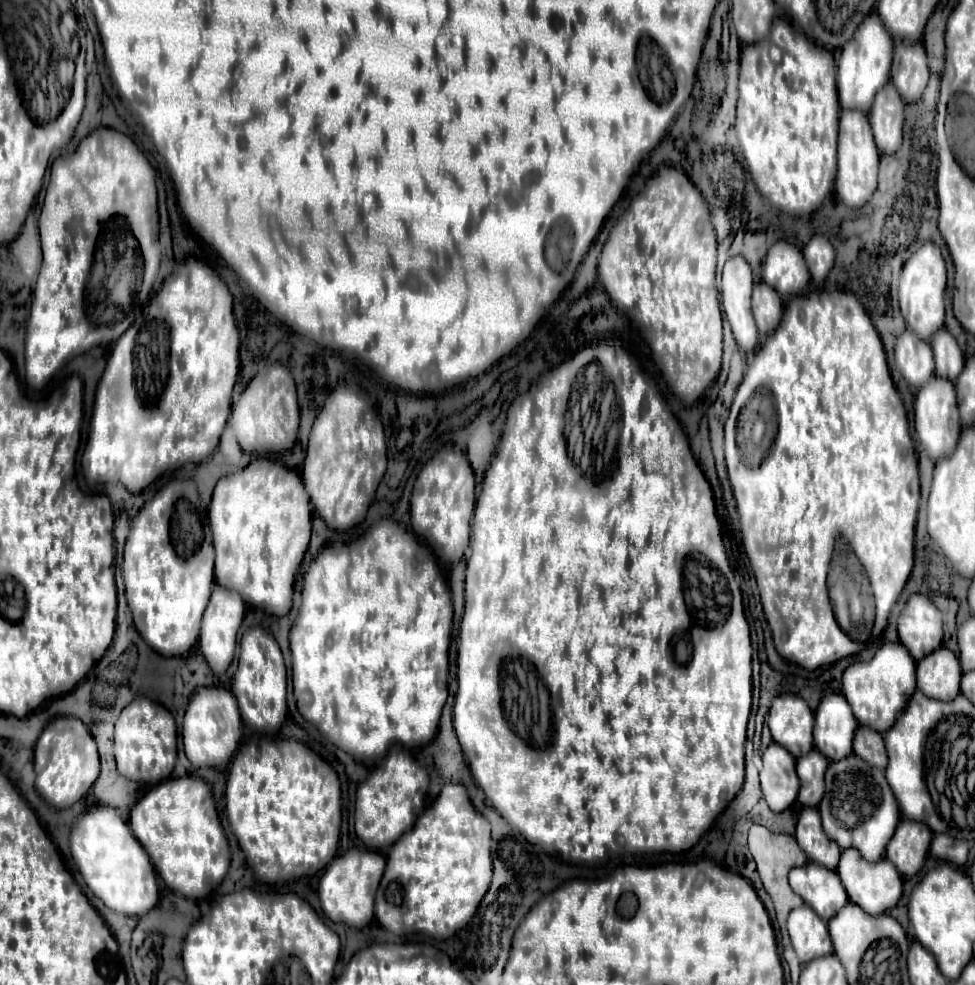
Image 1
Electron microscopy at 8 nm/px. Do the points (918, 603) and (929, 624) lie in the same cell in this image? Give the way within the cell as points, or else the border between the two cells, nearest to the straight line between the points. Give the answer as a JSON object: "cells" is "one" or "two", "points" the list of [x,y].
{"cells":"one","points":[[924,624]]}

